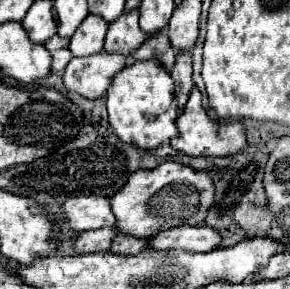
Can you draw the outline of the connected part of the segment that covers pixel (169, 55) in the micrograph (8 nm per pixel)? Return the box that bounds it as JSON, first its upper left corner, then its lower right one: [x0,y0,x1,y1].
[133,31,175,69]

